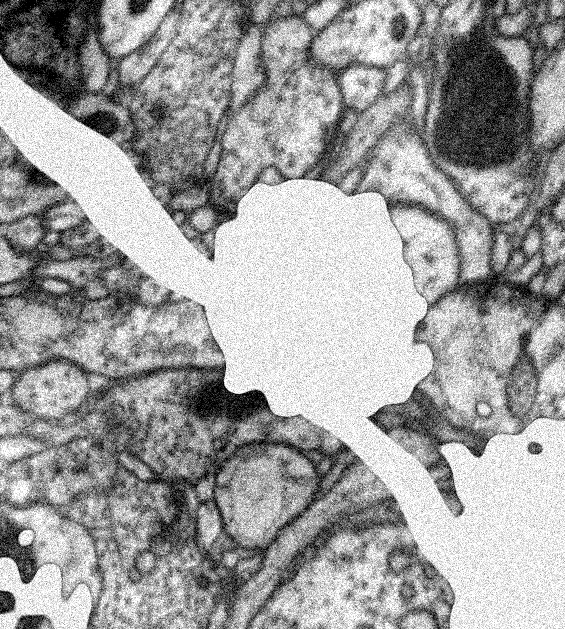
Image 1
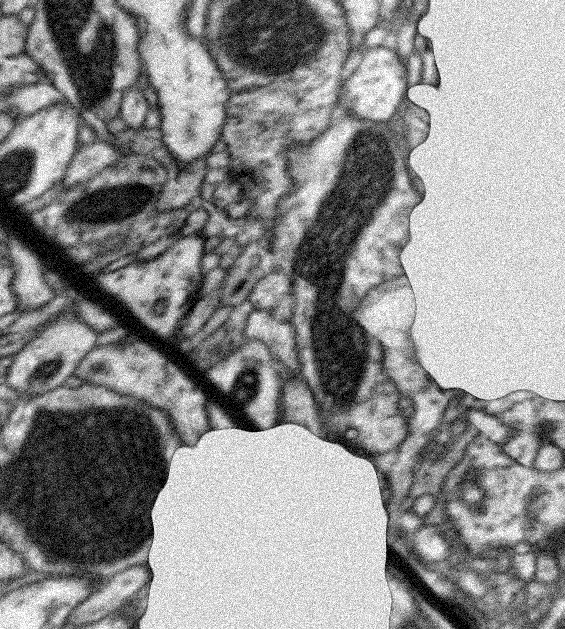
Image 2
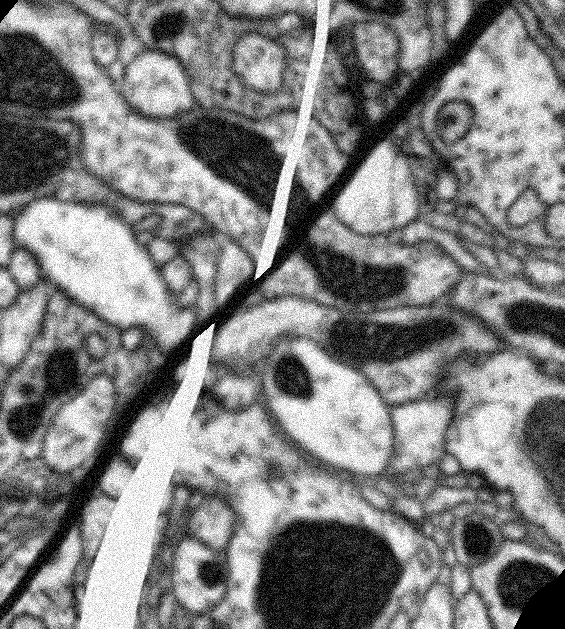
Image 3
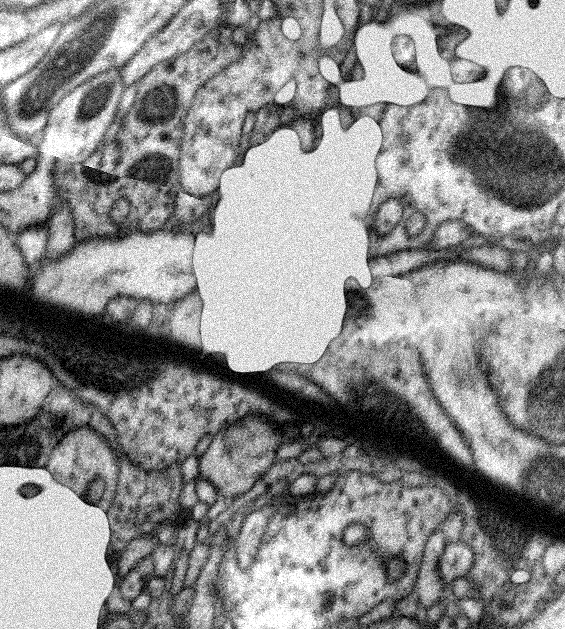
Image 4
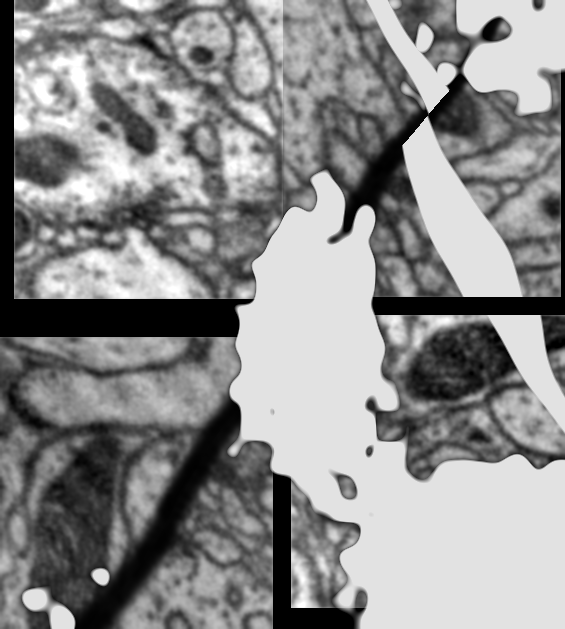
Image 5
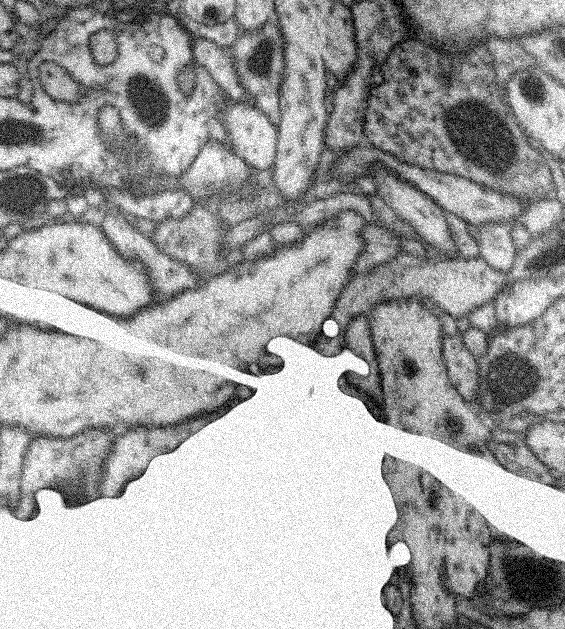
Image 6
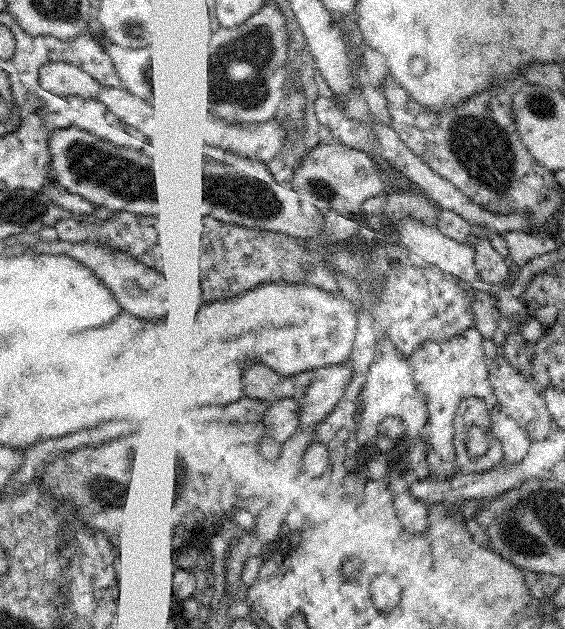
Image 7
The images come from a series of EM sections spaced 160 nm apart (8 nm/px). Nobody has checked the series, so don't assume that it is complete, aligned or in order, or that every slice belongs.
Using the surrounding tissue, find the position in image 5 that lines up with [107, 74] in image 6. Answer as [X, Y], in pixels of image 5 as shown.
[85, 101]

